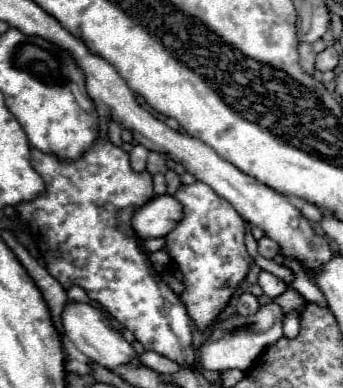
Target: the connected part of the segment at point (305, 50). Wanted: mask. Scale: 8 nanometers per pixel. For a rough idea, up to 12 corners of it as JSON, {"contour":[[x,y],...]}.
{"contour":[[299,44],[299,64],[311,76],[315,52],[309,44]]}

